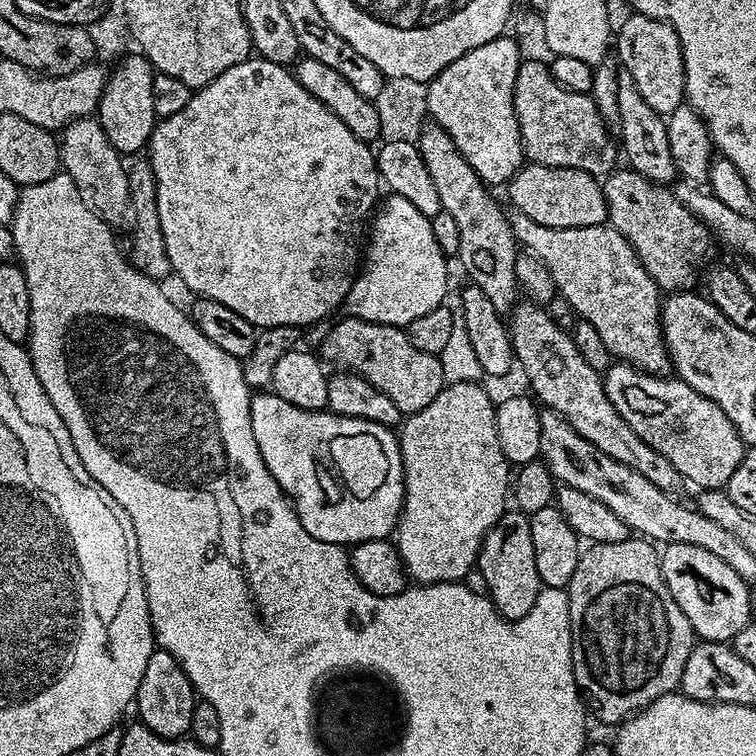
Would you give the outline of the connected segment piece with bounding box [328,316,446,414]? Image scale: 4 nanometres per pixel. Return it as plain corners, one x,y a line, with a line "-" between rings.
357,316
343,318
332,328
332,337
328,344
332,347
332,356
341,360
345,369
351,370
357,376
366,378
402,414
411,414
430,406
434,398
446,387
442,374
442,362
439,356
426,354
426,350
418,350
414,342
410,342
407,331
395,324
379,324
359,320

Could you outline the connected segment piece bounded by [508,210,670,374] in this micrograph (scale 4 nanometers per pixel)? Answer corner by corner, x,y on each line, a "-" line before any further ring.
515,210
508,212
508,223
512,226
512,236
517,245
525,253
538,257
550,270
559,299
561,301
564,299
580,315
579,319
583,323
594,326
594,330
598,330
602,342
606,342
606,350
610,350
617,361
631,364
641,372
664,374
669,371
668,346
664,343
664,331
660,329
662,289
656,285
654,278
650,278
638,254
617,228
608,224
581,228
542,226
526,218
526,214

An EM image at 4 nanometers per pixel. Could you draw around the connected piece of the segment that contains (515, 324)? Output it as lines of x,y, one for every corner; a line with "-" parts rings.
536,302
523,303
517,303
510,312
510,331
514,360
518,368
524,371
524,376
532,387
531,395
544,408
552,408
559,416
564,416
566,422
570,422
570,426
574,426
574,430
578,430
582,438
598,446
602,454
610,454
610,458
650,478
650,482
654,482
654,486
662,491
671,493
672,488
682,484
680,472
674,470
674,466
670,466
670,462
666,462
666,458
662,458
658,450
642,442
642,438
638,438
638,434
630,430
630,426
626,426
626,418
622,418
622,414
614,410
606,394
601,373
586,366
571,335
556,325
554,317
548,316
549,309

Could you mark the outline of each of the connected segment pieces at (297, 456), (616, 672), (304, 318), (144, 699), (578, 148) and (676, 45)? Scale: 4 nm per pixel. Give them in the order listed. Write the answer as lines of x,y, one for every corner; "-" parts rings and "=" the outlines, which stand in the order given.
271,390
253,395
250,422
262,462
266,462
266,470
274,474
278,486
292,501
306,534
322,542
355,546
363,540
387,540
395,533
404,511
404,463
397,433
389,425
338,416
327,410
311,412
278,398
=
629,538
585,547
566,591
570,602
572,669
576,686
585,697
593,696
597,700
602,723
619,726
658,698
679,689
686,658
692,653
694,633
686,614
682,614
666,586
660,552
653,541
=
249,58
238,66
230,66
226,74
218,74
218,78
211,80
205,88
195,89
183,110
163,117
157,123
146,145
150,171
156,182
158,218
175,279
180,279
197,297
208,297
236,311
257,330
305,326
322,319
339,304
341,307
348,299
348,292
362,264
362,237
366,232
366,221
381,199
382,179
377,157
373,149
368,148
371,147
365,141
354,138
354,134
350,134
350,130
346,130
346,126
342,126
342,122
338,122
338,118
322,106
318,98
311,96
283,64
=
154,650
150,654
150,662
146,662
146,670
142,670
142,682
136,691
134,701
134,712
138,715
139,723
144,724
154,734
158,734
163,740
179,740
189,735
192,715
198,703
196,691
192,688
192,683
182,670
182,666
178,666
178,662
174,658
174,654
163,650
=
525,59
521,63
514,82
514,110
524,154
531,163
582,170
597,178
607,176
617,167
617,141
608,137
610,128
591,95
562,87
552,77
552,69
545,61
543,64
540,60
=
634,12
616,33
614,48
623,71
634,78
639,94
656,113
667,116
685,101
684,51
677,32
668,23

